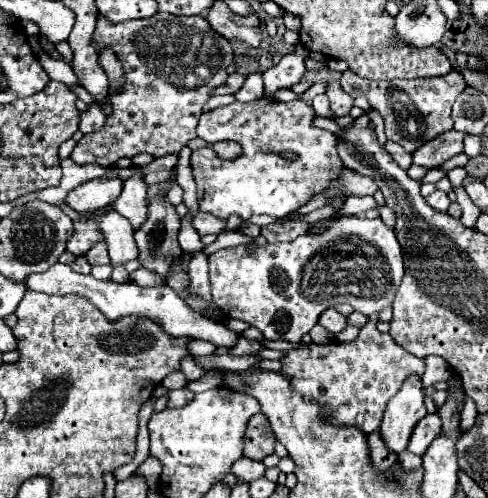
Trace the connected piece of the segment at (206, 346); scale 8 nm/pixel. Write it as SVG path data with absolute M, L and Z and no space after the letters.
M196 339L196 345L190 345L190 351L192 351L192 355L214 355L216 345Z

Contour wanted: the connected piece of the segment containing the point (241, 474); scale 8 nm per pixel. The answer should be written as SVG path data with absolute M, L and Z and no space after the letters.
M242 457L238 459L234 465L232 465L232 473L242 479L242 481L252 481L252 479L260 479L264 477L266 473L266 465L262 461L252 461L248 457Z

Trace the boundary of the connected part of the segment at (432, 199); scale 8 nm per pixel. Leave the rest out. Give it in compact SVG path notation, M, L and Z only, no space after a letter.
M436 189L432 195L426 197L426 203L428 203L432 209L436 209L436 211L446 211L448 205L450 205L448 195L446 195L444 191L438 191L438 189Z

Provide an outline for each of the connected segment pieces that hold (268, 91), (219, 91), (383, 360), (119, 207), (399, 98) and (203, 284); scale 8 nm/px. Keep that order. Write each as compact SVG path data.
M298 43L294 53L284 55L278 65L270 67L262 75L264 77L264 95L266 97L274 97L276 89L292 87L294 83L298 83L304 77L304 73L306 73L306 67L304 67L304 59L306 57L308 57L308 49Z
M232 73L232 75L226 79L224 85L220 85L220 87L216 87L216 89L212 91L212 95L234 95L234 93L242 87L244 79L246 79L246 77L240 75L240 73Z
M378 313L370 315L370 323L350 343L338 343L338 341L332 341L326 345L310 343L310 345L302 345L300 349L288 351L288 355L284 359L280 359L284 363L280 371L284 371L286 375L292 377L292 387L298 393L302 393L306 399L318 399L322 405L326 405L324 417L330 423L354 425L366 433L372 433L380 427L380 419L384 415L386 403L390 401L390 397L394 397L400 391L404 379L408 379L408 375L412 375L412 373L416 373L416 375L424 373L424 361L422 359L416 359L412 353L404 351L398 343L394 343L390 333L380 333L376 329L378 315Z
M136 173L124 181L124 189L120 197L114 201L114 209L132 223L132 229L138 231L142 223L148 219L148 185L144 183L144 175Z
M350 69L342 73L342 87L344 91L348 91L348 95L352 97L366 97L372 105L372 109L376 109L386 123L386 137L390 141L400 143L408 153L414 153L418 147L422 147L424 143L428 143L430 139L434 139L436 135L450 131L452 129L452 117L450 117L450 109L452 103L456 99L456 95L460 95L460 91L464 91L466 81L464 77L454 69L448 75L442 77L428 77L428 79L392 79L392 81L368 81L358 77L356 73L352 73Z
M198 251L192 253L190 265L188 265L188 275L190 275L190 291L204 297L206 303L214 305L210 299L210 283L208 283L208 255Z

